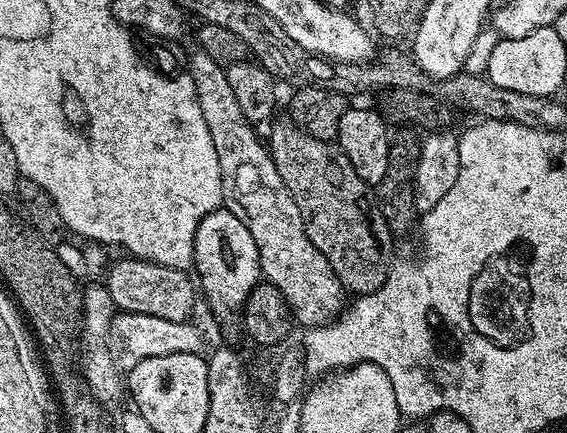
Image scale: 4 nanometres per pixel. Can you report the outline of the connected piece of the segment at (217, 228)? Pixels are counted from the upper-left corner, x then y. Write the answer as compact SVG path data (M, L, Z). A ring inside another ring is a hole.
M225 208L209 212L201 220L195 233L194 273L197 275L197 286L207 297L207 306L223 322L231 322L244 313L247 298L253 288L261 281L259 253L249 228ZM199 273L199 278L198 274Z

